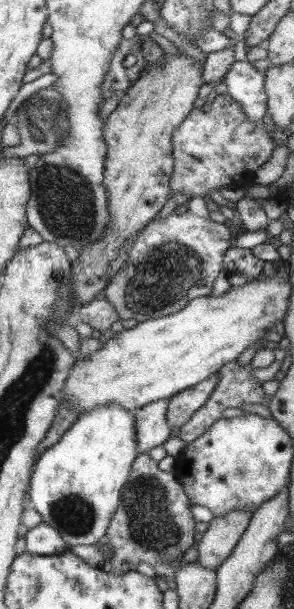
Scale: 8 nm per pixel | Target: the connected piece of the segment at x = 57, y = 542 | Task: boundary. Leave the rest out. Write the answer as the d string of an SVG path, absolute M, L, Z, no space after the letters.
M43 522L29 529L24 539L26 551L31 554L59 555L69 550L59 531Z

